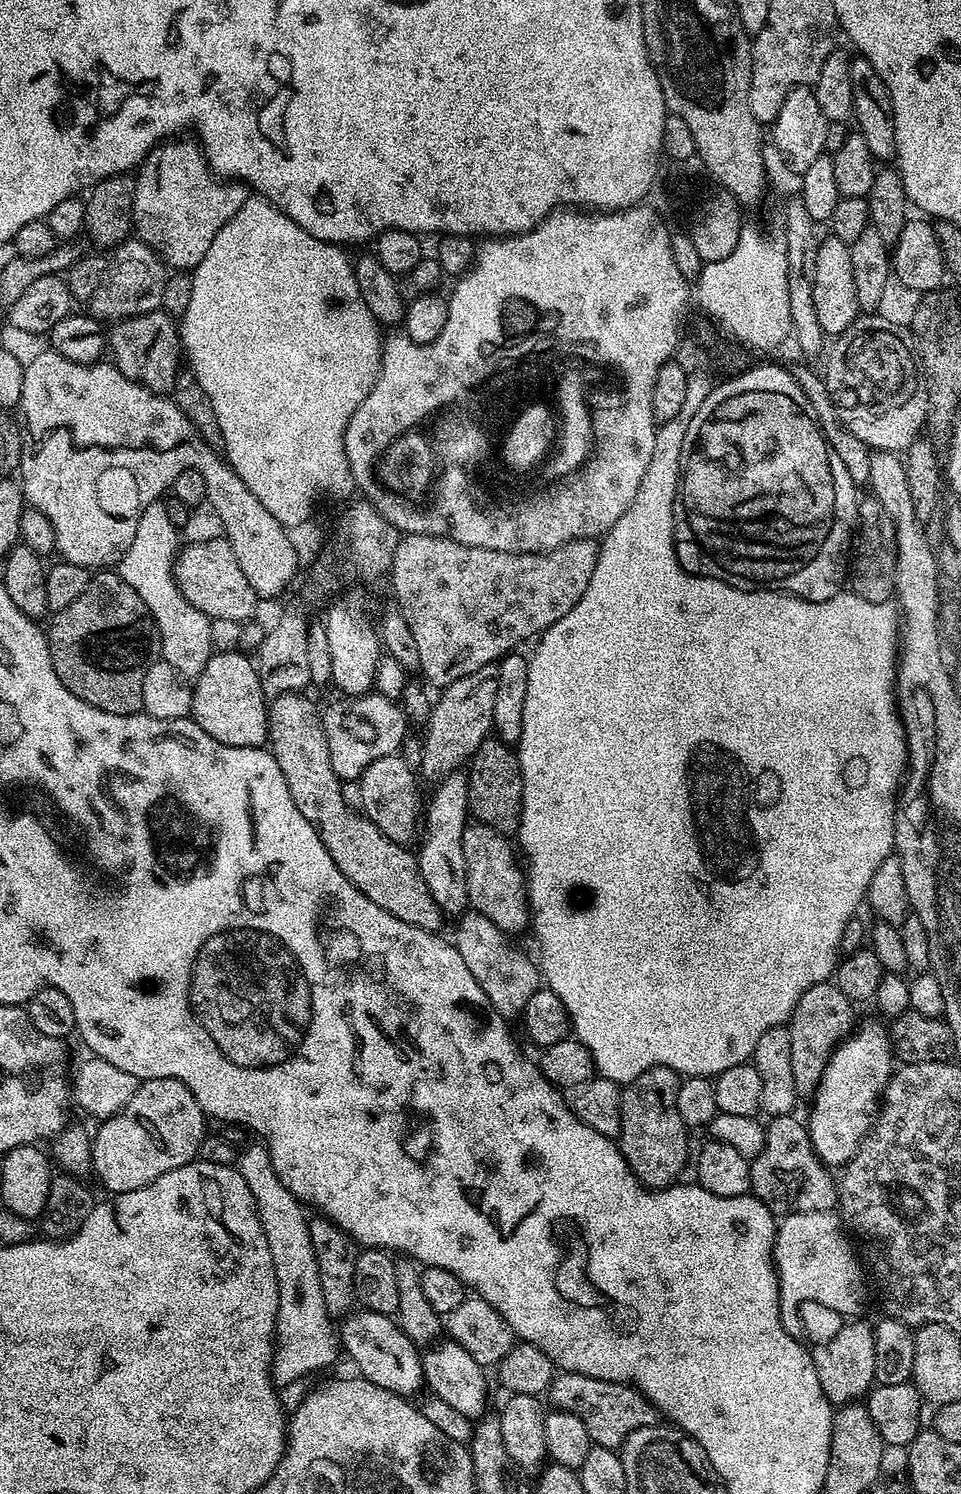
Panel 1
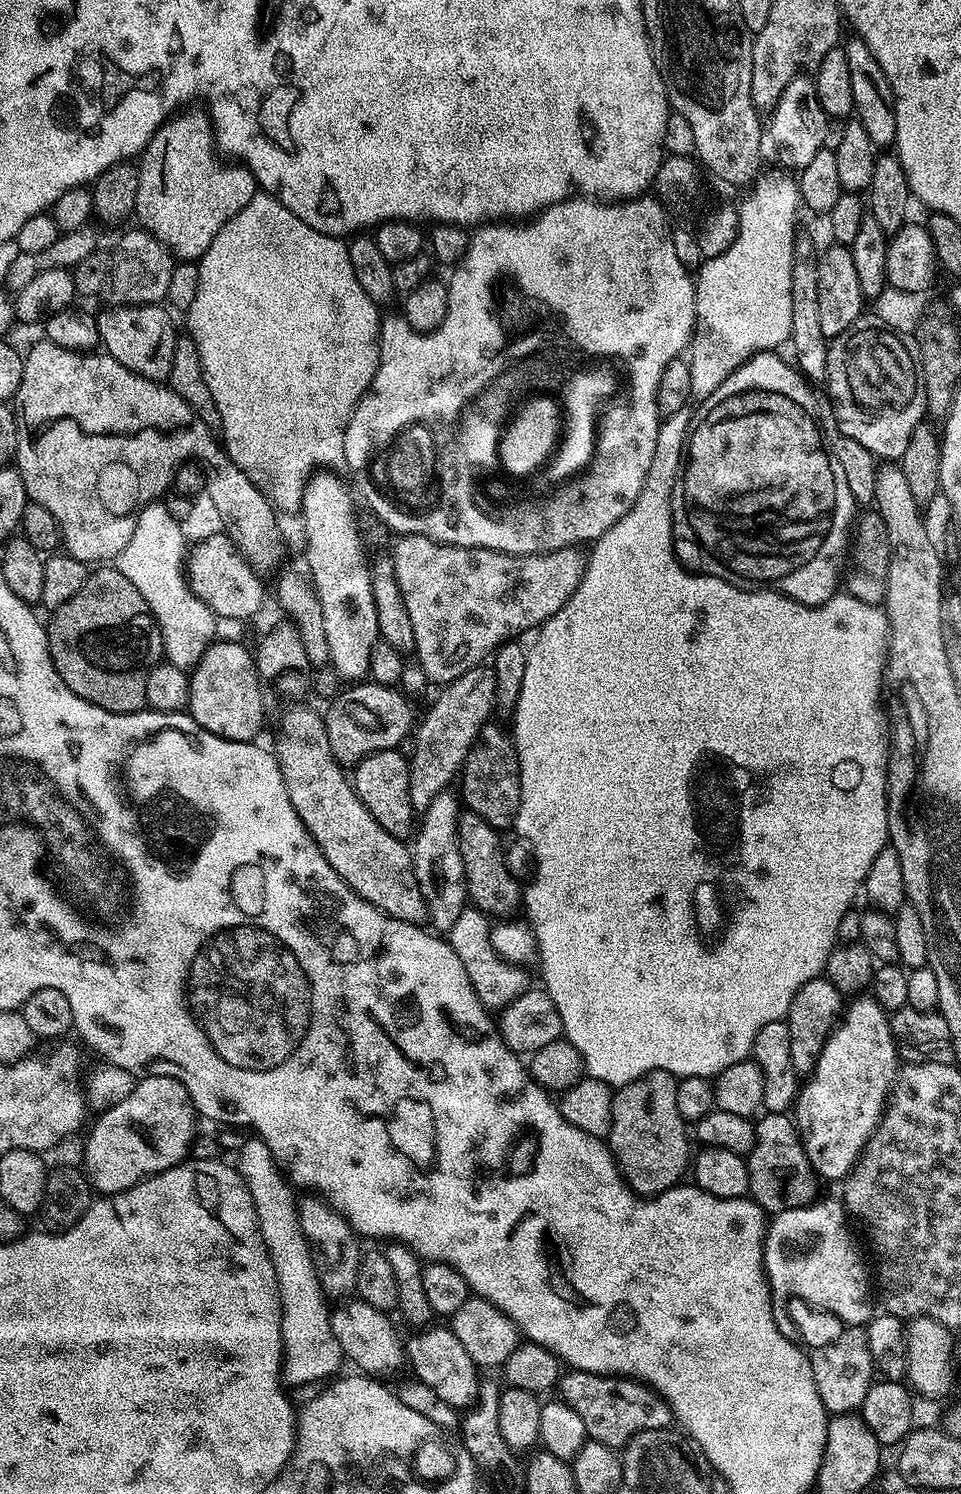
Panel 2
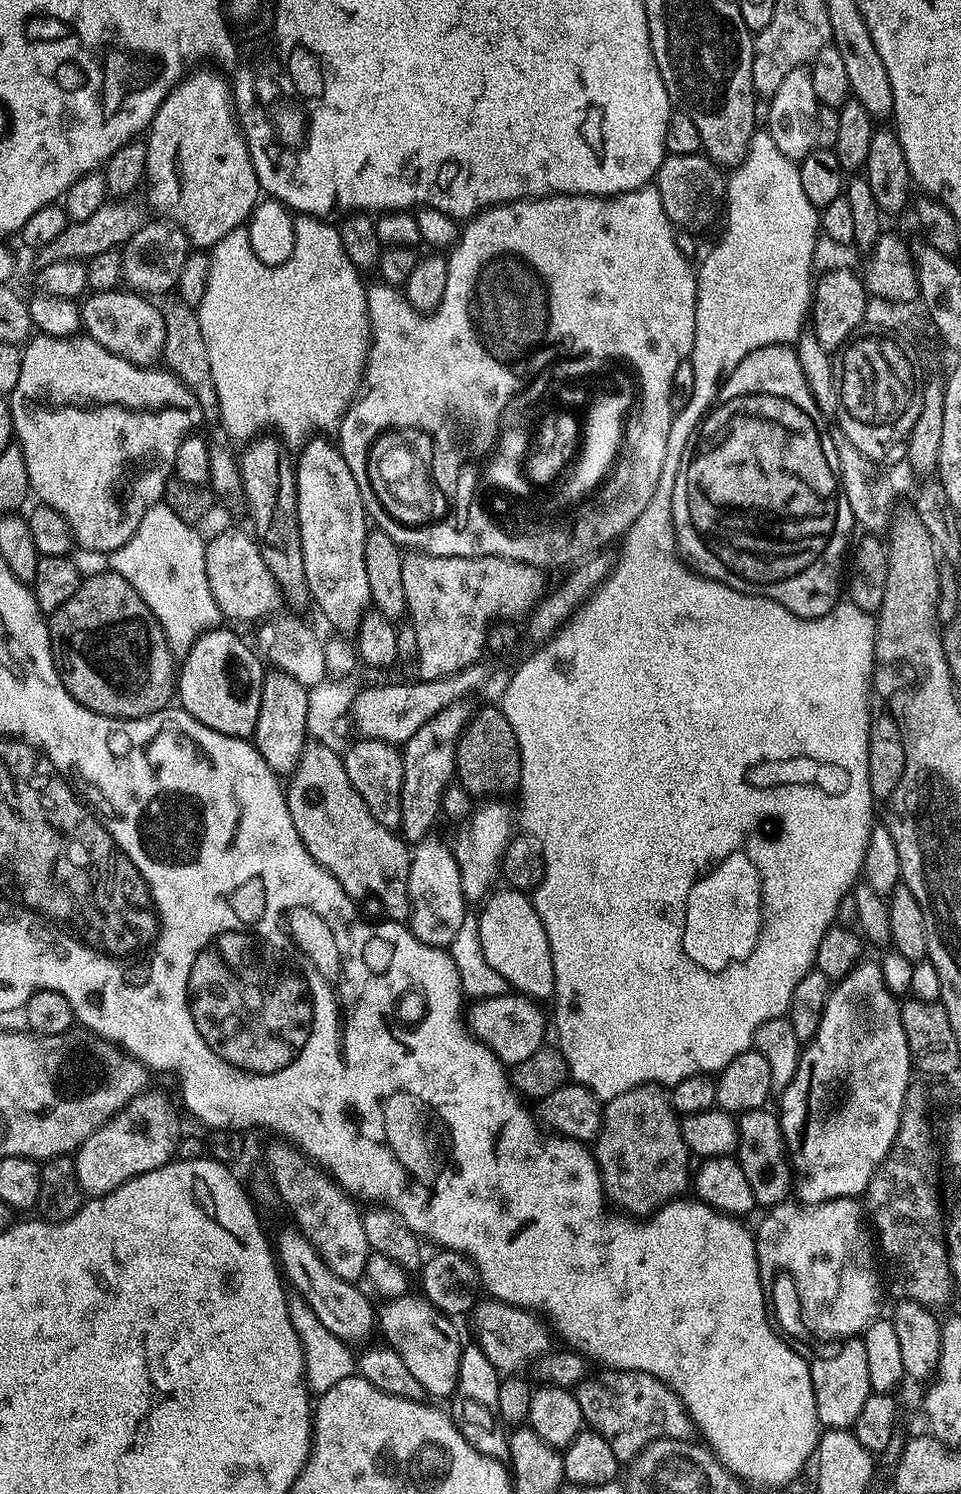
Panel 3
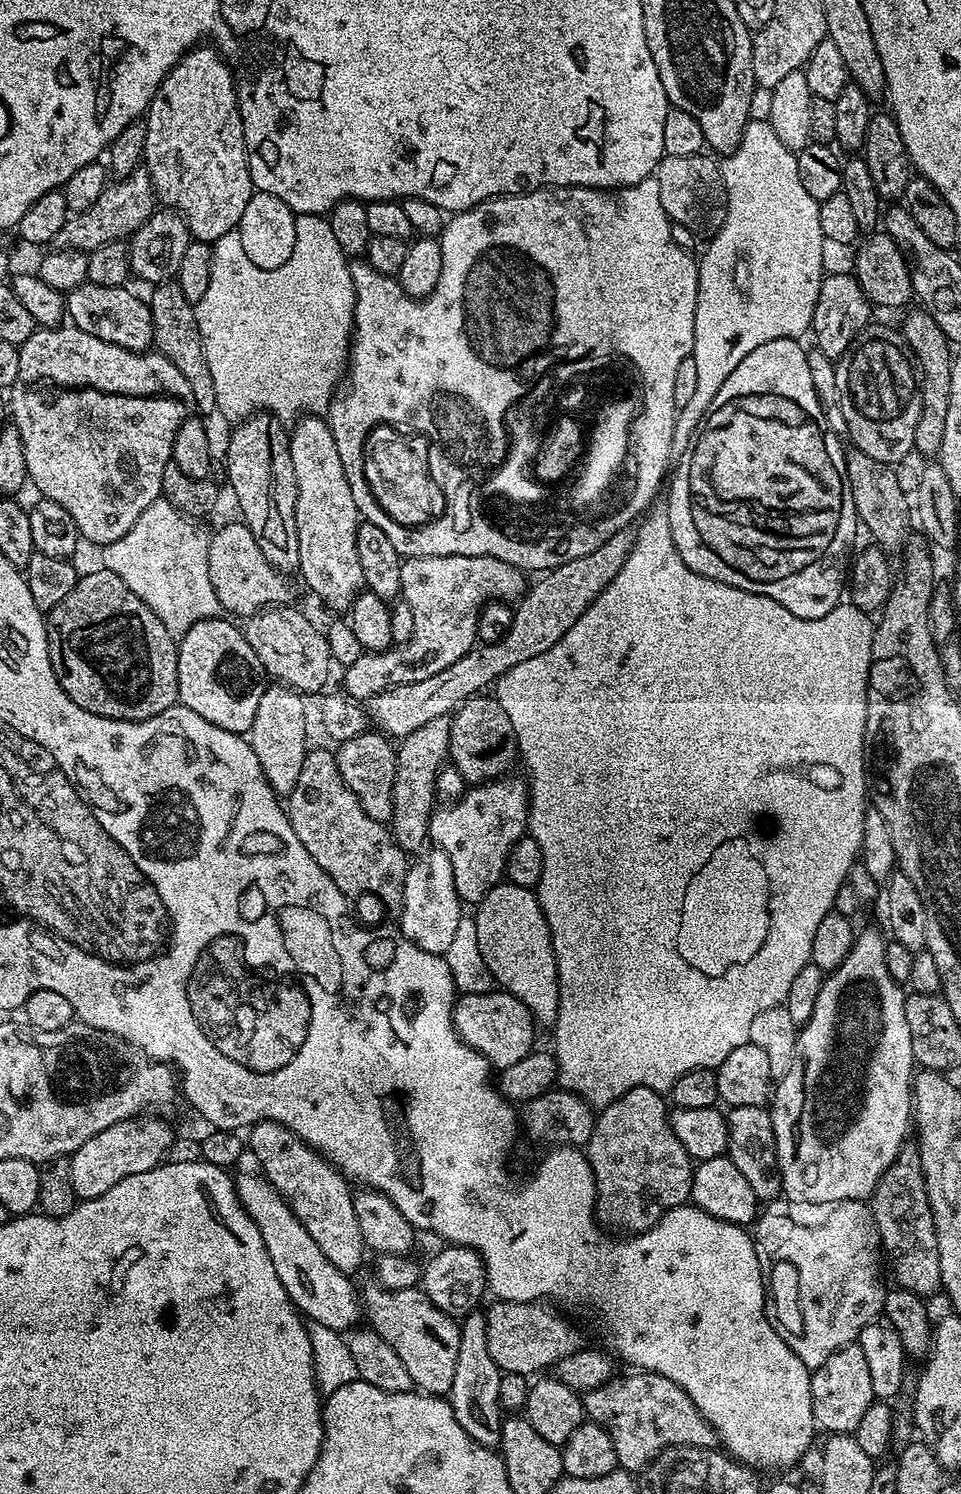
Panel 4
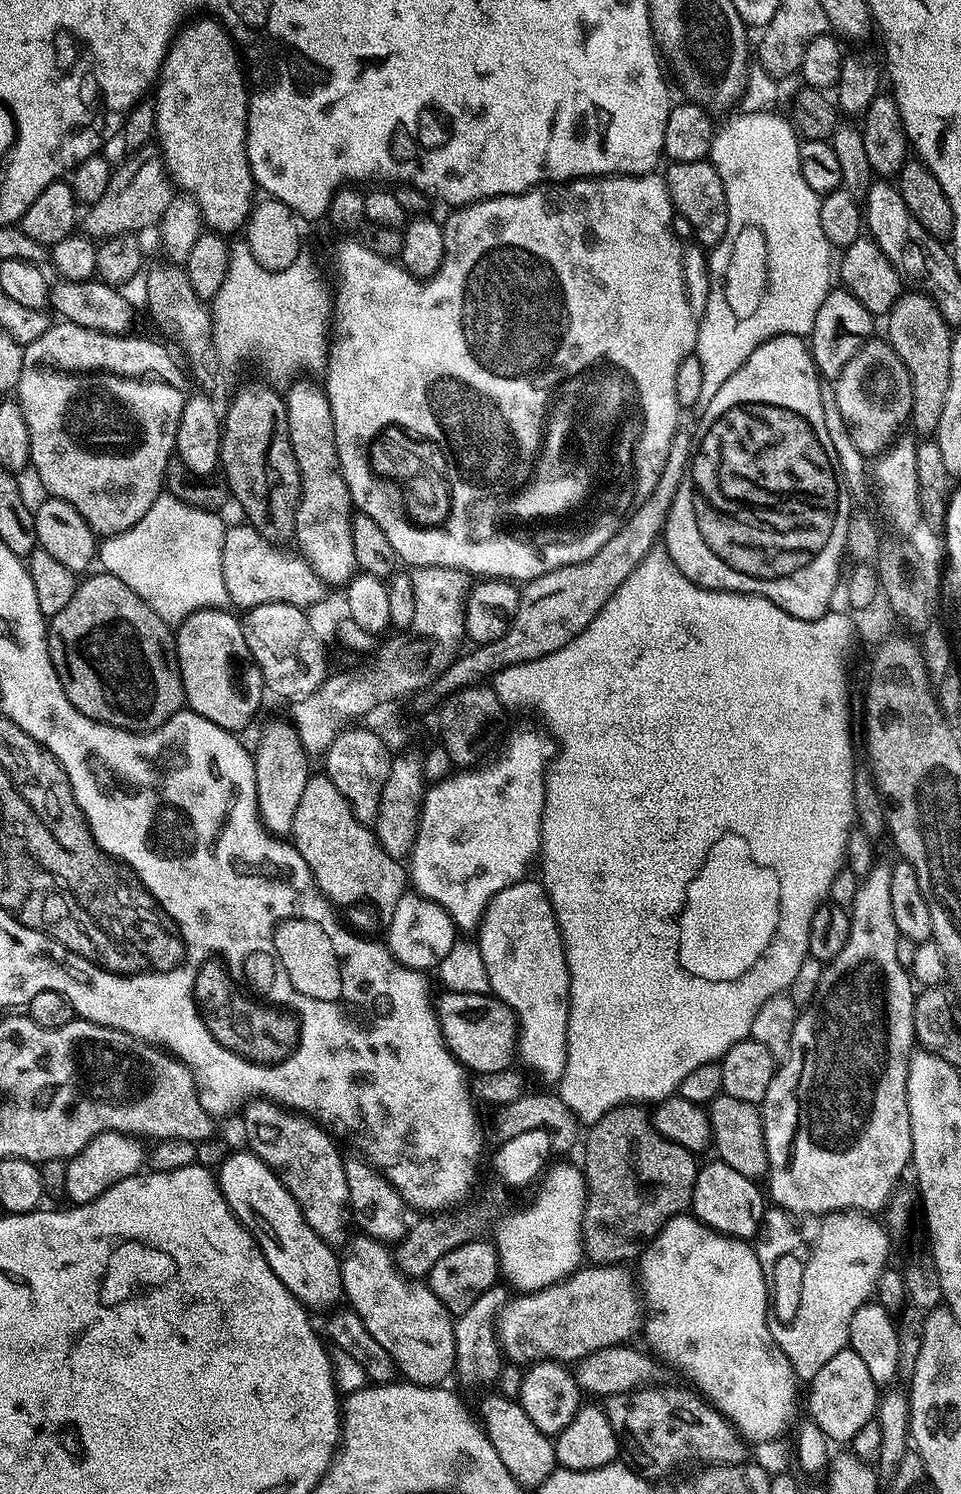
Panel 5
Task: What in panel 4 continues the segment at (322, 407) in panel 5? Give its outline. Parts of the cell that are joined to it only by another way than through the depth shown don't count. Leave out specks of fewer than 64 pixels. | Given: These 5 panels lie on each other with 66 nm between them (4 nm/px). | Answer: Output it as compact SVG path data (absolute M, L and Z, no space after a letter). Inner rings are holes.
M305 414L295 421L294 427L290 432L288 445L290 446L290 458L294 462L294 478L296 479L296 525L298 526L298 554L300 555L300 571L299 579L304 579L304 584L325 604L328 608L333 608L336 612L347 613L352 603L355 602L357 596L360 595L364 588L364 579L362 578L362 566L358 562L358 530L362 523L362 517L358 506L354 502L354 494L350 490L350 482L346 478L346 470L342 470L342 458L340 457L340 449L334 446L334 434L332 433L332 425L323 415Z

